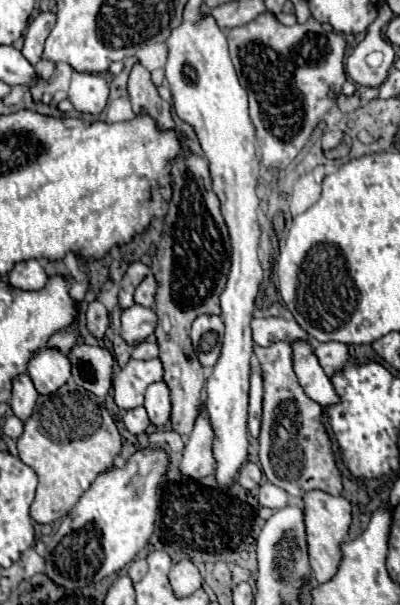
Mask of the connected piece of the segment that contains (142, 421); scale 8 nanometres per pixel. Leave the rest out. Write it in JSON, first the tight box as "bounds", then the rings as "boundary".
{"bounds":[123,406,149,434],"boundary":[[[137,406],[133,410],[127,410],[123,416],[123,424],[131,434],[141,434],[147,430],[149,426],[149,416],[147,410],[143,406]]]}

